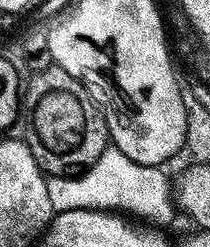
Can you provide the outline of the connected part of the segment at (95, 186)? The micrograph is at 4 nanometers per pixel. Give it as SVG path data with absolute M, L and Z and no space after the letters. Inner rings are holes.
M114 145L108 148L98 157L97 163L93 164L83 175L79 177L52 177L47 179L46 188L49 191L49 201L54 212L76 211L85 209L90 211L118 211L121 213L134 213L137 217L151 219L156 226L166 227L177 215L173 204L173 189L170 178L166 177L165 171L160 167L137 165L129 160L125 153L121 153Z

